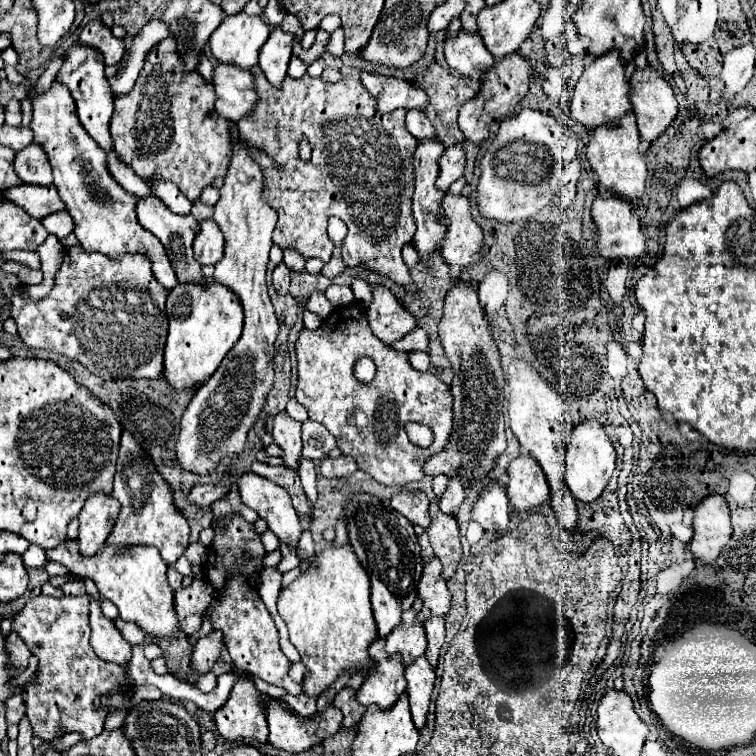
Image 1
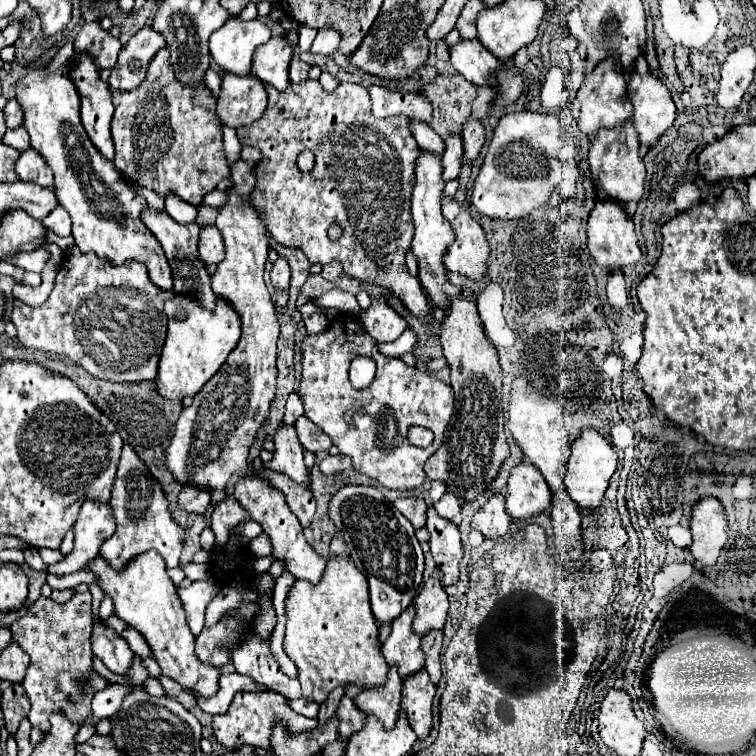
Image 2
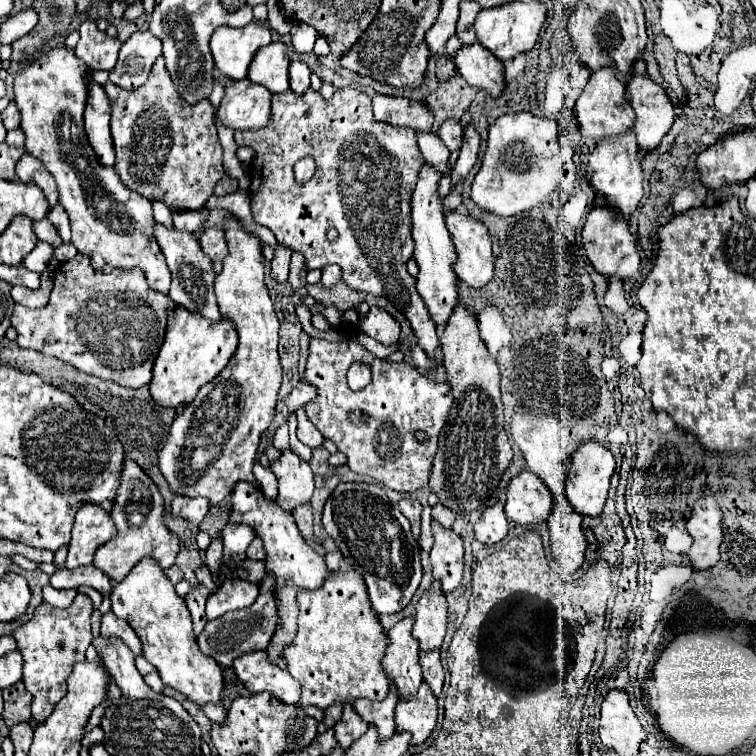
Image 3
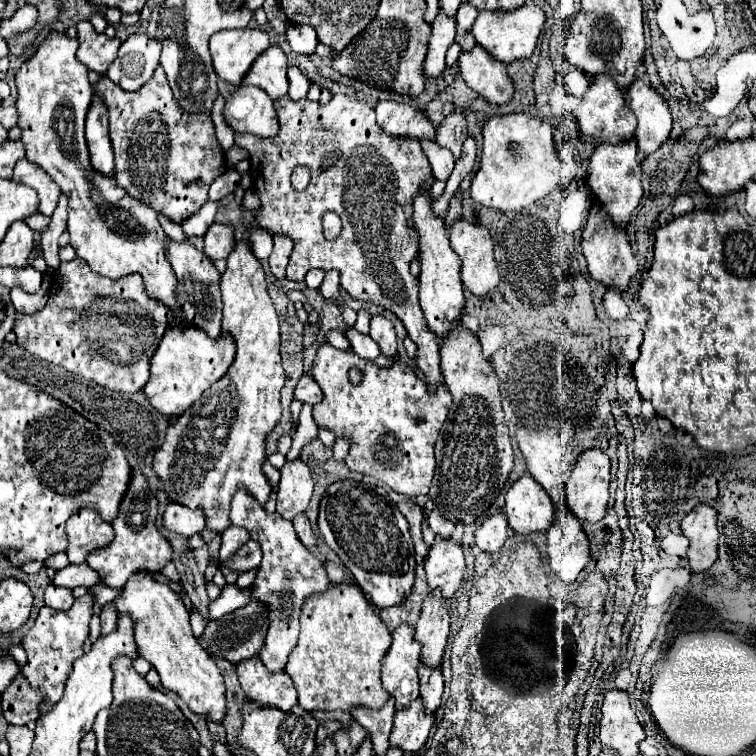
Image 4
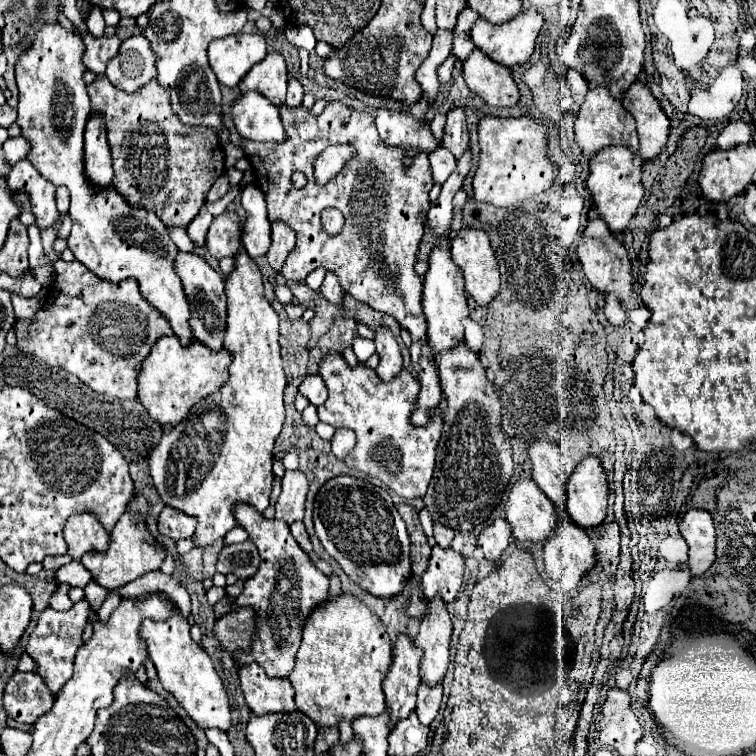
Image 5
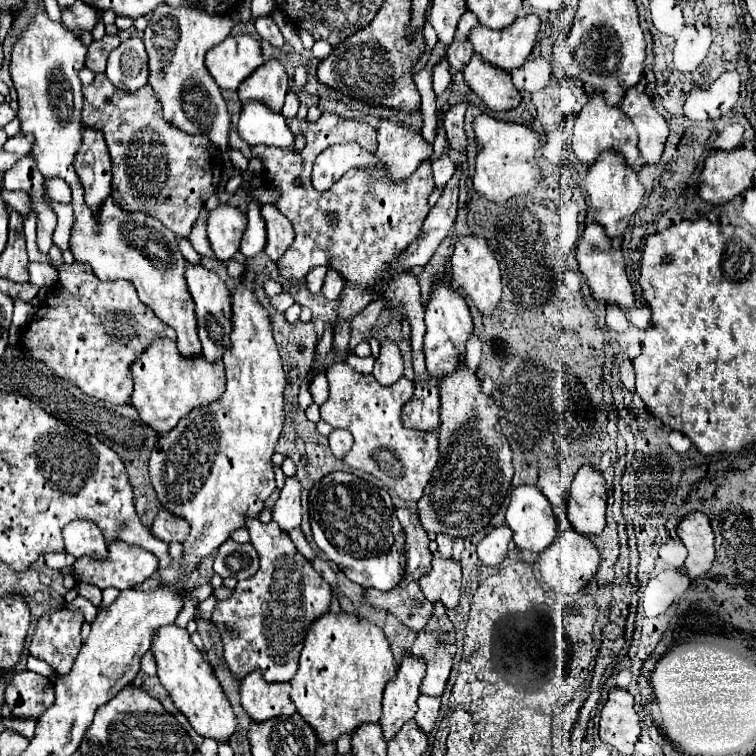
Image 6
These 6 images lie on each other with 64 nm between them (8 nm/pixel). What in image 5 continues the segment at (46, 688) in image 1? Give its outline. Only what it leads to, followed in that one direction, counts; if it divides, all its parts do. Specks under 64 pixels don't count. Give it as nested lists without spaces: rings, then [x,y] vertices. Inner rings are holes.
[[[80,600],[66,612],[58,612],[52,608],[44,610],[38,618],[34,632],[30,634],[26,652],[36,660],[38,674],[44,678],[52,694],[58,694],[60,686],[64,686],[64,682],[72,676],[74,656],[78,648],[82,646],[82,632],[84,632],[86,622],[88,622],[88,600]]]

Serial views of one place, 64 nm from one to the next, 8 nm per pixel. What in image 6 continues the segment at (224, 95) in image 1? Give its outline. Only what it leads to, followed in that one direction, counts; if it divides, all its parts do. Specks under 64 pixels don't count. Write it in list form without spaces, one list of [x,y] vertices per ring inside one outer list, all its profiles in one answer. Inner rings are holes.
[[[248,102],[242,106],[238,134],[250,146],[294,146],[294,134],[290,132],[282,114],[274,114],[262,102]]]

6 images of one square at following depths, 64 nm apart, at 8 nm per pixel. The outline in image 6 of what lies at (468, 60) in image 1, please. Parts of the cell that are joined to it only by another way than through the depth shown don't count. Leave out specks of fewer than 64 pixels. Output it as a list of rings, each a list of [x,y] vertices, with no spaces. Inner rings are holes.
[[[478,54],[472,56],[468,66],[464,66],[464,80],[466,84],[480,96],[480,100],[490,110],[512,110],[520,104],[522,96],[514,88],[512,78],[508,72],[498,70],[484,62]]]

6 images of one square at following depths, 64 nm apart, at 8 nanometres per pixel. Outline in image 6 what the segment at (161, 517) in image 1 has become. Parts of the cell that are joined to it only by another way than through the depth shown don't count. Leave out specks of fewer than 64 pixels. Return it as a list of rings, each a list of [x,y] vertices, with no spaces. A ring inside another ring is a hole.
[[[114,542],[112,546],[108,546],[108,558],[106,560],[94,560],[94,558],[78,558],[74,562],[74,576],[80,582],[92,584],[100,590],[104,588],[118,588],[118,590],[126,590],[126,588],[134,588],[136,584],[144,582],[148,576],[152,576],[158,568],[158,558],[152,556],[150,552],[138,548],[138,546],[130,546],[126,542]]]

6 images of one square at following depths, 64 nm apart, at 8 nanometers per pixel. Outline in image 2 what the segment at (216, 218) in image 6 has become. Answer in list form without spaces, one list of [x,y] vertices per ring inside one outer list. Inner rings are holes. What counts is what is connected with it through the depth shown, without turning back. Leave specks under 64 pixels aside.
[[[216,226],[202,228],[198,250],[200,250],[200,260],[204,260],[206,264],[218,264],[220,260],[224,260],[224,242]]]

